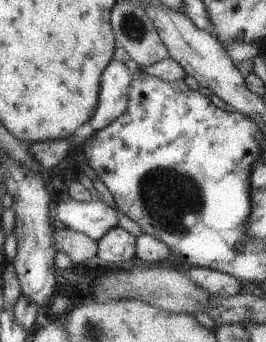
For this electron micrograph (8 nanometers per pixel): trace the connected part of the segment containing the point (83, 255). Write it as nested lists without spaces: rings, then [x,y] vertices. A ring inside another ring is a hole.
[[[56,229],[54,241],[58,252],[67,253],[71,257],[74,266],[98,256],[97,241],[89,238],[86,234],[71,229],[65,231]]]

